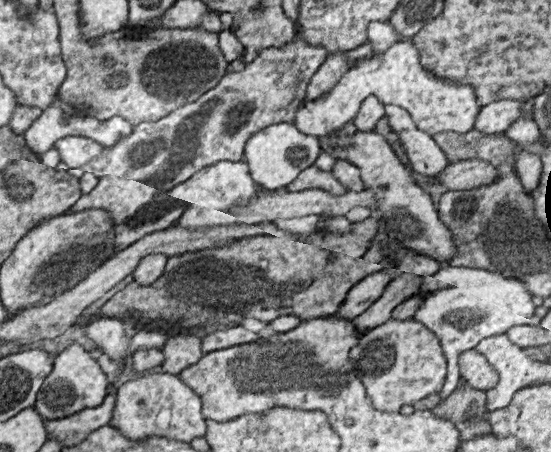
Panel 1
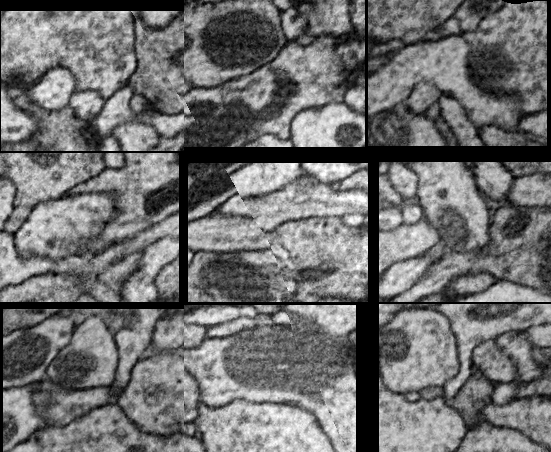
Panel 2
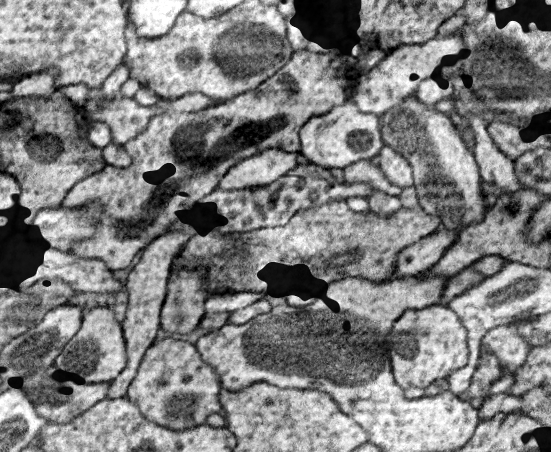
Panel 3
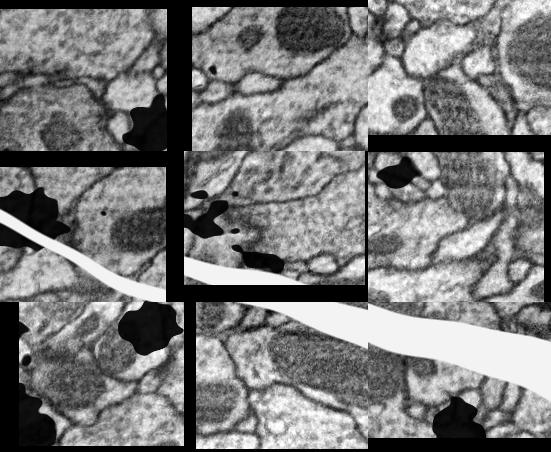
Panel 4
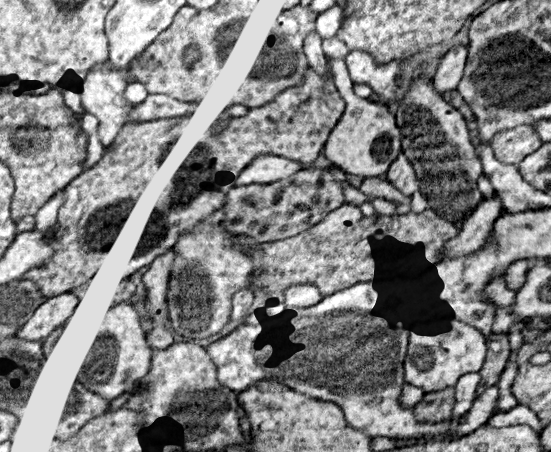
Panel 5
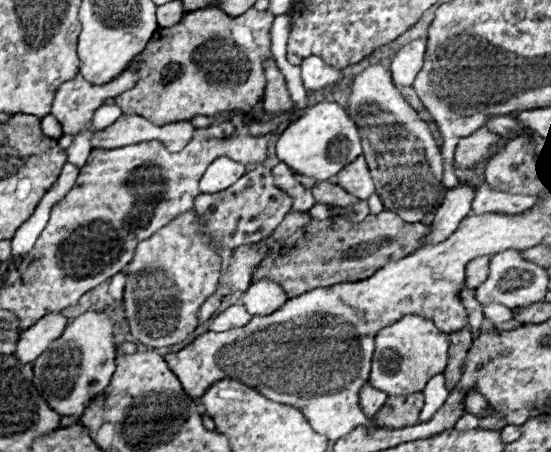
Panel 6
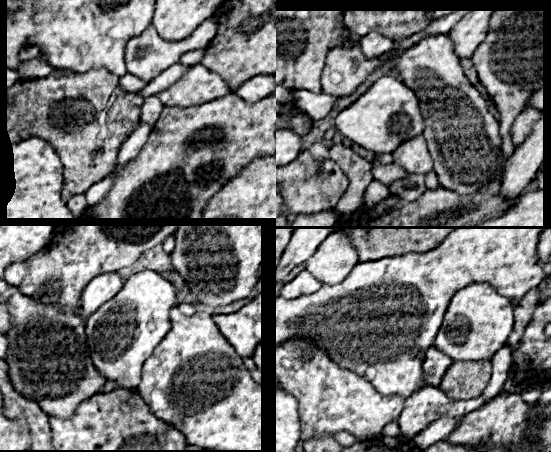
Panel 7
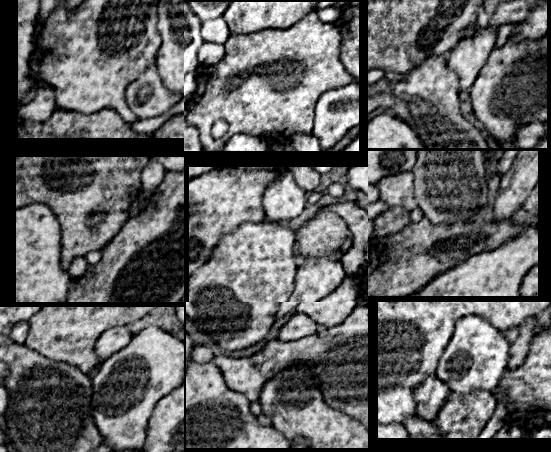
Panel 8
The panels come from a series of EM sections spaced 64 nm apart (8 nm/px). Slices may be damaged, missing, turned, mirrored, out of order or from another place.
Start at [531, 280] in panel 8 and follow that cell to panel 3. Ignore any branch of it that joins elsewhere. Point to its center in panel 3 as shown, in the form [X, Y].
[486, 265]

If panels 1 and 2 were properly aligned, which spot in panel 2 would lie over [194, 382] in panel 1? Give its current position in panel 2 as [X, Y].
[193, 366]

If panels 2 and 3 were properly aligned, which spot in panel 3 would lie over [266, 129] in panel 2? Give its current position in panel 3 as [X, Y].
[274, 139]

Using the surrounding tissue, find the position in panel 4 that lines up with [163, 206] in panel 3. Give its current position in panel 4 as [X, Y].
[194, 173]

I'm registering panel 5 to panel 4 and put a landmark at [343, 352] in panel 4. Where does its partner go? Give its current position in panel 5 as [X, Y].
[326, 342]

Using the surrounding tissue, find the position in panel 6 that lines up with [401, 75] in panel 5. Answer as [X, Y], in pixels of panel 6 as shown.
[355, 78]

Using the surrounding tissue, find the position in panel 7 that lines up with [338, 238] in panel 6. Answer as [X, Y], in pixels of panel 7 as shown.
[396, 213]

